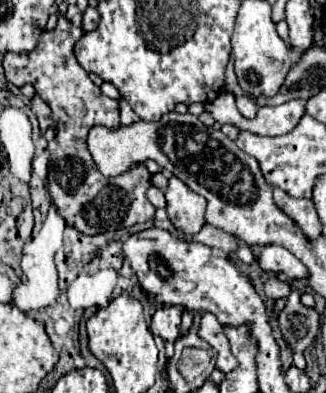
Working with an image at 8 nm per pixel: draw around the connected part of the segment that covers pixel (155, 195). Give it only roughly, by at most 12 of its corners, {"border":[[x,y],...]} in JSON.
{"border":[[149,187],[147,199],[156,208],[165,208],[166,199],[161,189]]}

